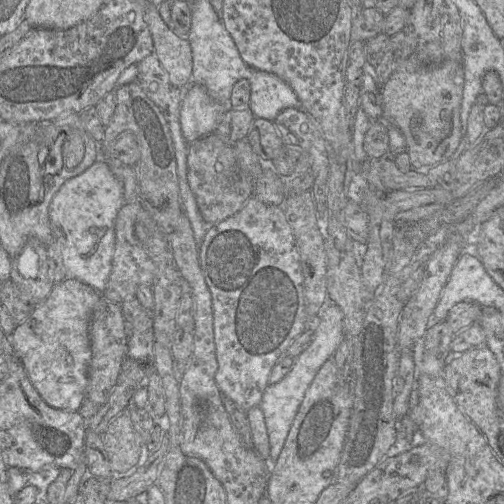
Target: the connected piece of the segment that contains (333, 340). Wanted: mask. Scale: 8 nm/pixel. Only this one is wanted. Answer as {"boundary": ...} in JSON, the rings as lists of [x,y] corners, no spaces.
{"boundary":[[[327,302],[319,313],[319,323],[313,331],[309,346],[297,357],[291,370],[276,384],[269,385],[263,393],[259,404],[263,411],[270,444],[269,461],[275,462],[285,444],[291,425],[297,414],[305,393],[321,366],[331,359],[344,338],[344,314],[339,306]]]}

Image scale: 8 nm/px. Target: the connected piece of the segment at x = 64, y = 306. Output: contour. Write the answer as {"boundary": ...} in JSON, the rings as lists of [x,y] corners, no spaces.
{"boundary":[[[72,277],[54,285],[48,296],[35,305],[31,314],[17,324],[10,335],[12,347],[33,387],[47,405],[78,411],[86,399],[91,361],[89,327],[100,293]]]}

